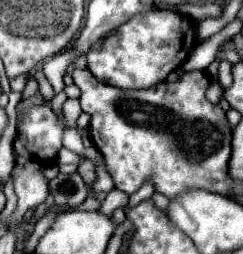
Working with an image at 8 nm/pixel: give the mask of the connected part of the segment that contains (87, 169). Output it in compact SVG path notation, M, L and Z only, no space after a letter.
M84 159L84 161L78 165L78 171L80 171L84 183L92 185L92 183L96 181L96 169L94 169L94 163L92 163L90 159Z

